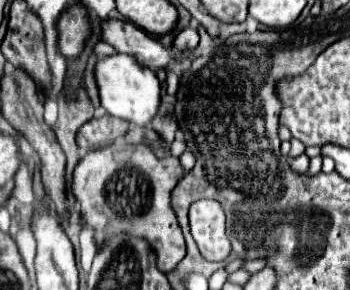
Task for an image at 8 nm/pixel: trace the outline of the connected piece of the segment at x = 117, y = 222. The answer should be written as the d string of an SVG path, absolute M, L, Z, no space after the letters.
M112 142L106 148L96 148L96 150L86 152L86 156L78 162L78 166L74 170L72 192L74 192L76 200L80 202L84 222L96 230L96 244L100 244L102 240L110 238L112 234L120 234L120 232L128 232L132 236L146 238L158 256L158 268L164 274L168 274L176 268L176 264L186 254L184 236L182 236L182 230L178 226L178 218L176 218L172 204L170 204L170 192L174 190L174 186L180 182L180 178L184 174L186 172L180 164L180 158L176 158L176 156L168 156L168 158L160 160L144 144Z

